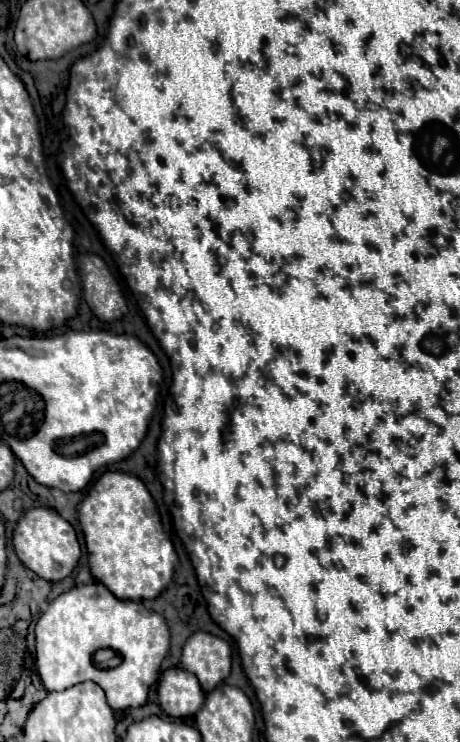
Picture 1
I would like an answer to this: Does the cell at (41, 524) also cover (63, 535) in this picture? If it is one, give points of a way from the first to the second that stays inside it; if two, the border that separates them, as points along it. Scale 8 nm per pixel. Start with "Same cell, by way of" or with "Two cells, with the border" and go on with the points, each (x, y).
Same cell, by way of (52, 534)

